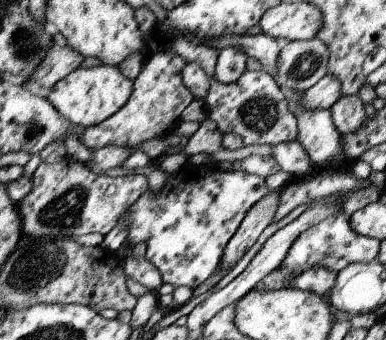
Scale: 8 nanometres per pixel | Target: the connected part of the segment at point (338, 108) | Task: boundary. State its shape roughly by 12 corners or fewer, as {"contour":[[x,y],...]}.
{"contour":[[359,96],[338,98],[330,111],[343,135],[369,118]]}

